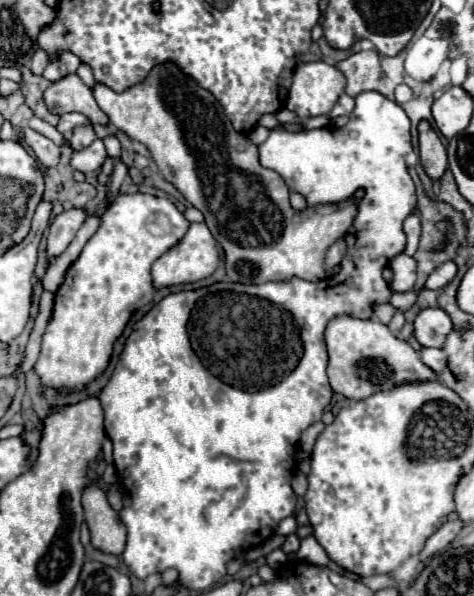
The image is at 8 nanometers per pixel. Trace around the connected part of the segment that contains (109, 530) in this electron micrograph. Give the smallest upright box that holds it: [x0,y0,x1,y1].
[82,482,126,554]

